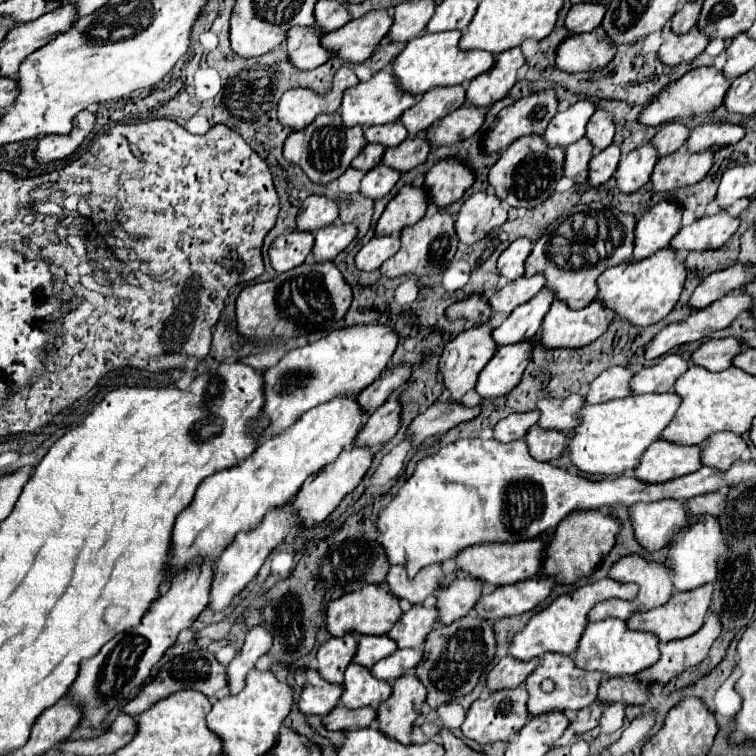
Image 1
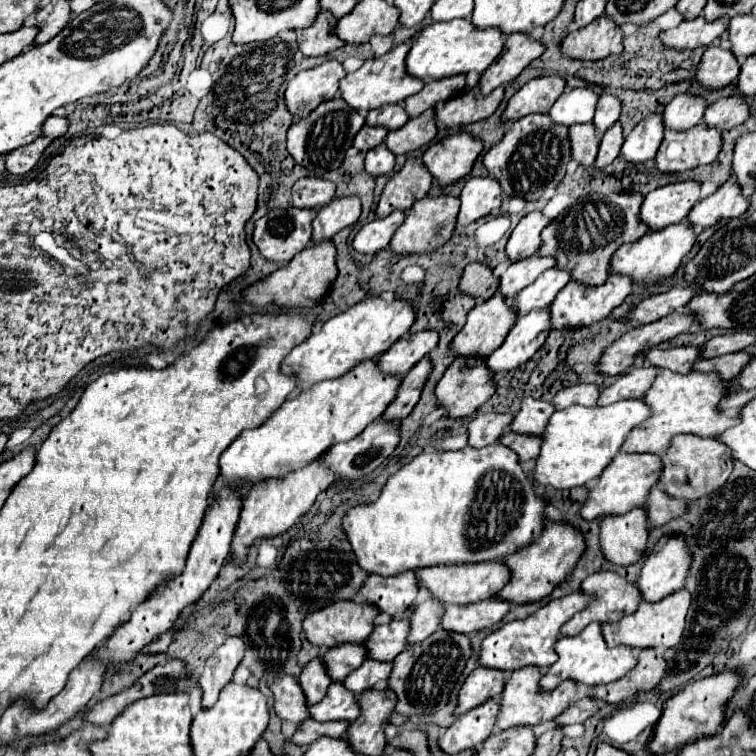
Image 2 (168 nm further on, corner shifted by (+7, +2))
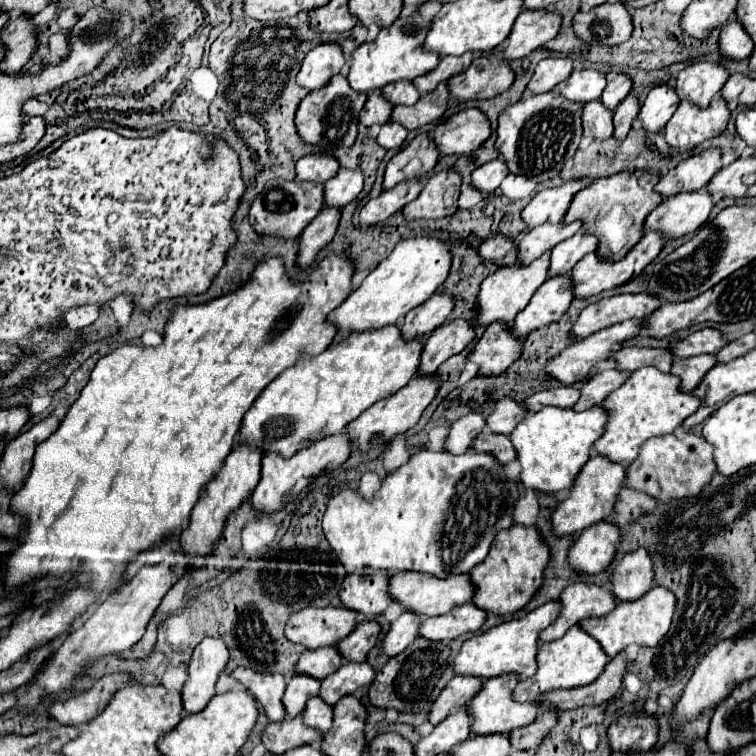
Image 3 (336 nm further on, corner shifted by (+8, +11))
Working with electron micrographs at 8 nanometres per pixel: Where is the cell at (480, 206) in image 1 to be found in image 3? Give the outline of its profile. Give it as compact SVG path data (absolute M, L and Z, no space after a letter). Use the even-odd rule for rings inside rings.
M498 156L472 172L472 186L476 190L494 192L506 176L508 176L508 166L504 164L504 158Z

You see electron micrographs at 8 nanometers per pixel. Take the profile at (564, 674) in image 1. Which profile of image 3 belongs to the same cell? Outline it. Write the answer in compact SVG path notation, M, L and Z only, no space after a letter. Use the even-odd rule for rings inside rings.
M496 676L492 680L484 680L480 692L474 696L472 702L466 704L468 714L472 716L472 732L486 736L486 734L496 734L496 732L504 732L508 734L514 728L522 728L534 722L536 714L540 712L540 708L536 706L536 702L528 702L528 704L518 704L512 700L512 690L516 686L518 678L516 676Z

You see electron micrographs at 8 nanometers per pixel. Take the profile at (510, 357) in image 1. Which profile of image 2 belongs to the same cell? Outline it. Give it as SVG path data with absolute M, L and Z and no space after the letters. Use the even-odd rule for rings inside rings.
M535 309L519 317L513 329L507 333L503 345L485 359L489 371L493 375L507 373L527 363L545 343L549 331L551 331L549 309Z

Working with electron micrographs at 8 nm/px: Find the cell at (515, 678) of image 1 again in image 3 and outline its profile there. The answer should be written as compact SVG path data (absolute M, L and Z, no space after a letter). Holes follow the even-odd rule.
M456 676L456 678L452 678L446 684L444 692L440 692L436 702L432 704L430 714L428 714L428 722L436 726L448 714L456 712L456 708L462 708L464 704L468 704L472 700L472 696L476 696L476 692L480 690L480 684L482 684L482 680L474 678L474 676Z

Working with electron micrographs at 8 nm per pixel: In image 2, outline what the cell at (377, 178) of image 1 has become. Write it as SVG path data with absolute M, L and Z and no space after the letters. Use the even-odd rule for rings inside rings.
M383 143L365 155L365 171L371 177L387 175L393 171L393 167L395 167L395 155L389 153L389 149Z

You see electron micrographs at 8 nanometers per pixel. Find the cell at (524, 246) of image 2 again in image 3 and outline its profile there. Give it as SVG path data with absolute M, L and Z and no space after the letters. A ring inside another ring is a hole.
M580 178L580 180L570 180L570 182L564 182L562 186L546 188L542 192L538 192L532 198L532 202L524 208L522 220L526 222L528 228L540 226L544 222L560 224L570 208L572 196L578 190L582 190L584 186L586 186L586 178Z

